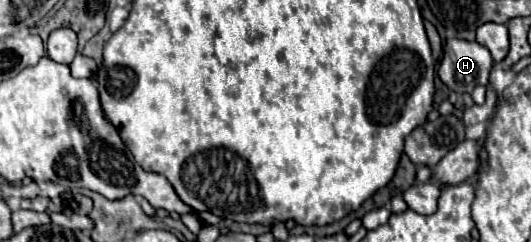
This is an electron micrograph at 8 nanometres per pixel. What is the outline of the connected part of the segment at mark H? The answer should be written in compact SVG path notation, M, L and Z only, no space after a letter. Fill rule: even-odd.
M448 39L440 59L438 77L456 93L472 93L476 85L488 85L492 57L476 41Z

